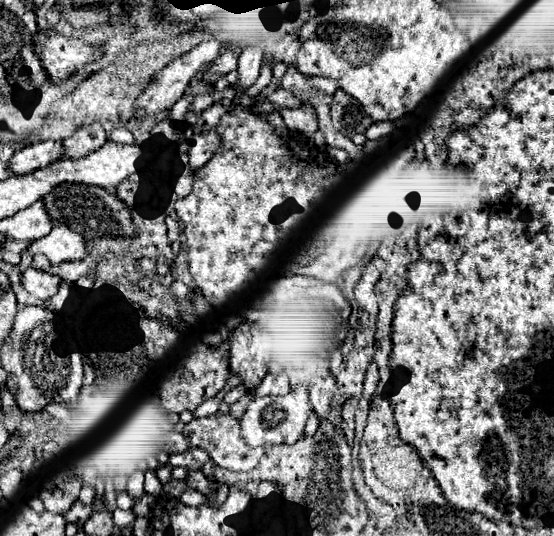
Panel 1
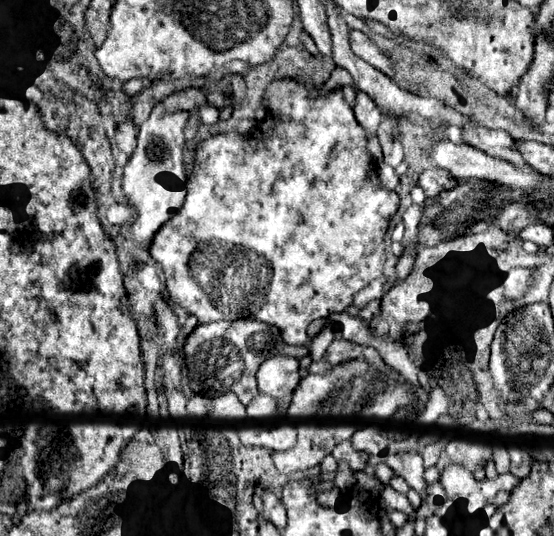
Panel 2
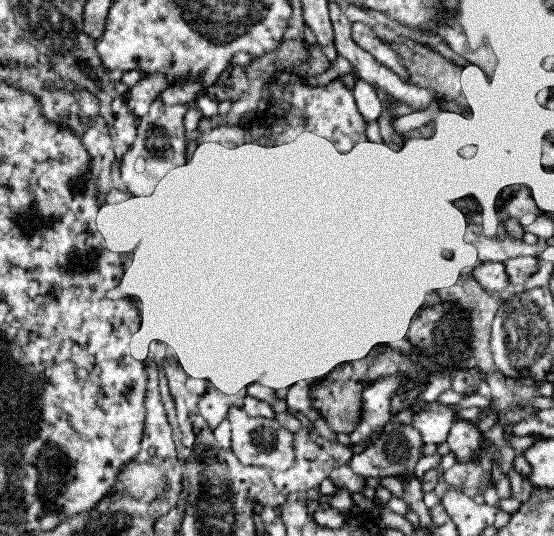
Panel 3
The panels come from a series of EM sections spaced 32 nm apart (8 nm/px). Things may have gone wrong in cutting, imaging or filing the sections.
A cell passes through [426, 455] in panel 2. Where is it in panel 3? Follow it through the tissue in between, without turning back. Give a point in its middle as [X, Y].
[429, 482]

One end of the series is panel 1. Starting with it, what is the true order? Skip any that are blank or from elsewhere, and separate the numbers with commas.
1, 3, 2

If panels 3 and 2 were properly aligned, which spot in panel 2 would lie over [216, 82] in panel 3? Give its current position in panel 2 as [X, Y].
[216, 90]

